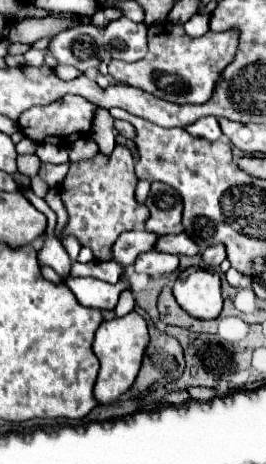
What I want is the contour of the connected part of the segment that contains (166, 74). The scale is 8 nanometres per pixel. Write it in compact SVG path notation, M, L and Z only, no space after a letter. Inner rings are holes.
M158 22L148 26L148 54L138 60L138 62L122 62L122 60L112 60L108 64L108 74L122 84L140 88L148 94L154 94L162 100L170 100L174 104L204 104L212 94L214 94L214 86L222 74L222 70L234 60L234 54L238 50L238 34L228 30L228 32L208 32L200 38L192 38L184 32L184 26L174 24L174 22Z

